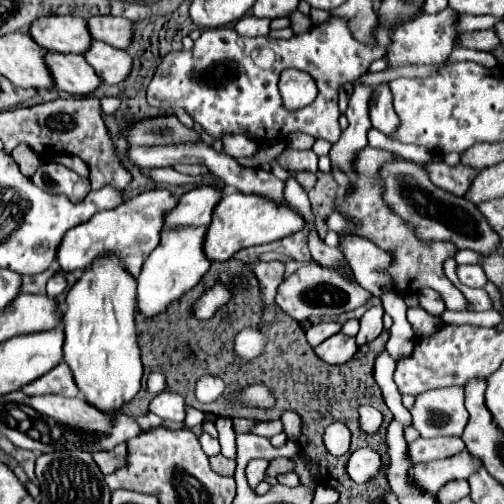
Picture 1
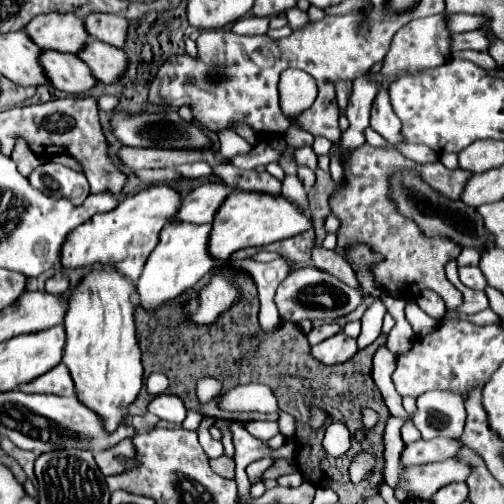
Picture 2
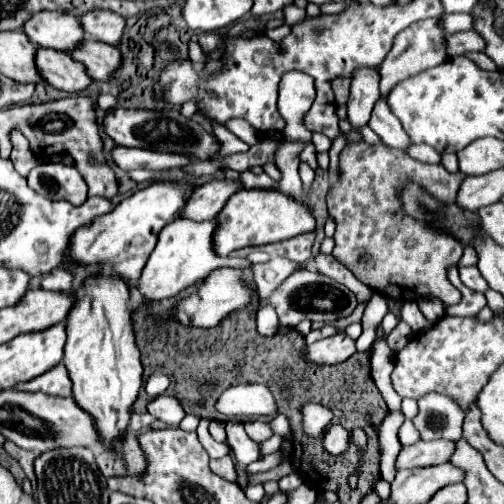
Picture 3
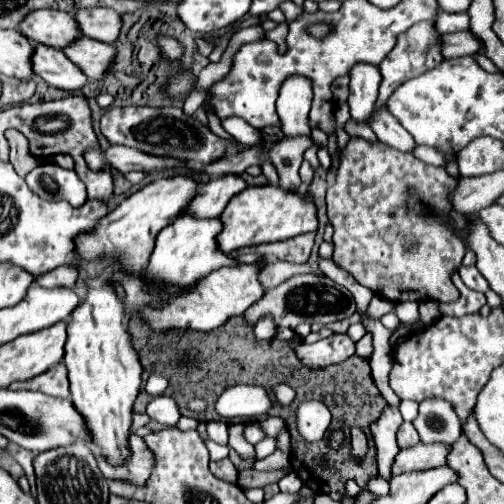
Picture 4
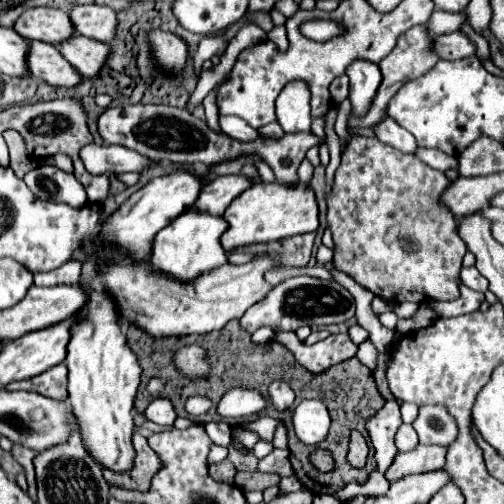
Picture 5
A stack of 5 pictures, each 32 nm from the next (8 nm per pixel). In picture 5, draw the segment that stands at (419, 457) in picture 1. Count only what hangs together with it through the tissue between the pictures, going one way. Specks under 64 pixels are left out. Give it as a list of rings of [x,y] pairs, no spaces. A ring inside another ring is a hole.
[[[418,444],[414,450],[400,452],[394,458],[392,466],[386,472],[386,478],[392,482],[392,480],[406,476],[406,474],[430,472],[430,470],[442,468],[444,460],[446,460],[446,448],[444,446],[440,446],[440,444],[428,444],[428,446]]]

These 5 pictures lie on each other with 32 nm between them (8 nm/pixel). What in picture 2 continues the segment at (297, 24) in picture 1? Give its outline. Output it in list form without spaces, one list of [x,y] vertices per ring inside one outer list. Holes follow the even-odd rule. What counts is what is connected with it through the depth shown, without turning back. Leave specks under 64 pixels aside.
[[[298,8],[288,10],[286,18],[288,18],[288,26],[290,26],[292,30],[302,30],[302,28],[310,22],[310,20],[308,20],[308,14],[302,12],[302,10],[298,10]]]

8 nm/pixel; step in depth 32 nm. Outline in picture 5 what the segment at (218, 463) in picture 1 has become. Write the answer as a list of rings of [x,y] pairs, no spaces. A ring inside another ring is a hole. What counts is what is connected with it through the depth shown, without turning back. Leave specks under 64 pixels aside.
[[[226,458],[226,460],[222,460],[220,464],[210,464],[210,472],[212,472],[212,478],[214,478],[214,480],[234,484],[236,468],[234,468],[234,464],[232,464],[228,458]]]

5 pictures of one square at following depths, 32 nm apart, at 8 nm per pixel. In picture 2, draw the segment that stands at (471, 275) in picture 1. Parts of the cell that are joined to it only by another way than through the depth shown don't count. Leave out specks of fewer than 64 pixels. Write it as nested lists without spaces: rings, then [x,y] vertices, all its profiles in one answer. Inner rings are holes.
[[[460,266],[460,268],[458,268],[458,274],[460,274],[460,282],[462,282],[464,286],[468,286],[468,288],[484,290],[486,284],[488,284],[478,266]]]

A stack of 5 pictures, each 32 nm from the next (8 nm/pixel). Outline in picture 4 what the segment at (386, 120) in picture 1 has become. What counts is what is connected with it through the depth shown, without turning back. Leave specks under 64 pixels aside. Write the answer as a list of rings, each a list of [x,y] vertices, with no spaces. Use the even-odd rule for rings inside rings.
[[[386,106],[378,108],[370,118],[370,128],[376,132],[378,140],[386,146],[392,146],[402,152],[410,152],[414,148],[412,136],[402,128],[402,124],[388,112]]]

